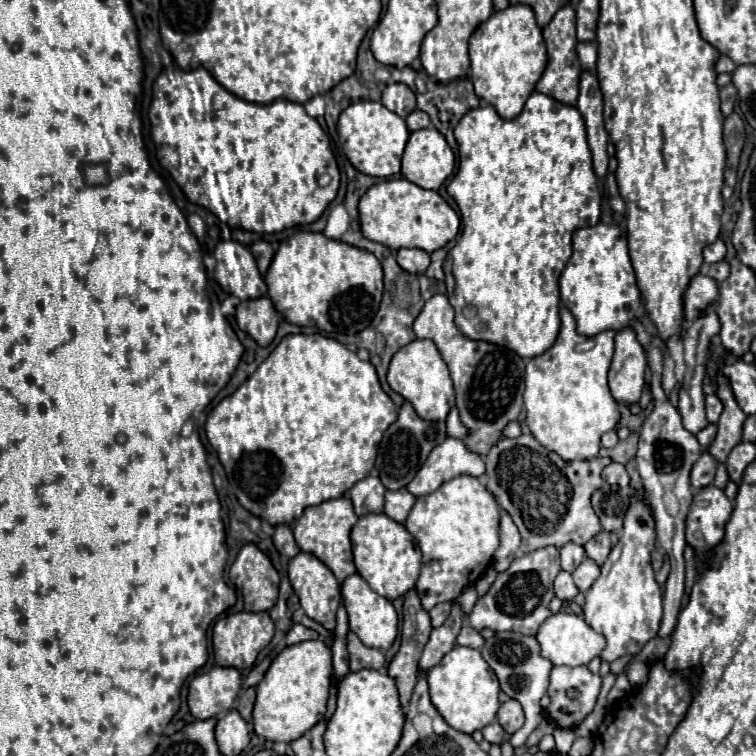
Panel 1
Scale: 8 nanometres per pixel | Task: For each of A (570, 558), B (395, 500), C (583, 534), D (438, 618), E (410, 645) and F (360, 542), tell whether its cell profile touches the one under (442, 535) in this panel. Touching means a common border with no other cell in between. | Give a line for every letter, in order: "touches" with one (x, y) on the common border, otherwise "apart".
A: apart
B: touches (410, 510)
C: touches (492, 495)
D: touches (439, 603)
E: touches (420, 601)
F: touches (418, 549)

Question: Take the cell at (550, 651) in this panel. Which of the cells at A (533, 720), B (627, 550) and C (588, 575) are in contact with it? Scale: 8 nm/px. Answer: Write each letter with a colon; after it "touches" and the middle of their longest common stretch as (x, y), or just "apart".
A: touches (540, 654)
B: touches (595, 631)
C: apart

